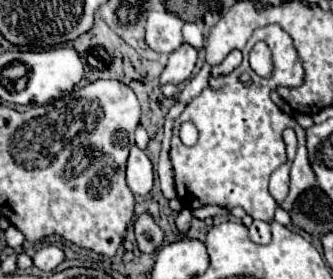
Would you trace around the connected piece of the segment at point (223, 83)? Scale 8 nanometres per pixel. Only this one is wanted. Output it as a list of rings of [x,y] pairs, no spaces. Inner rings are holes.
[[[278,24],[262,26],[252,34],[252,38],[248,40],[248,44],[244,48],[244,60],[234,72],[230,72],[226,76],[210,76],[208,88],[204,88],[174,122],[170,160],[174,166],[176,192],[178,192],[180,202],[186,208],[192,210],[192,208],[200,208],[206,204],[218,204],[224,208],[240,206],[252,218],[272,222],[276,208],[284,208],[286,212],[290,212],[296,198],[304,190],[310,190],[316,184],[316,176],[310,168],[308,152],[306,152],[306,130],[290,114],[282,112],[270,100],[270,92],[276,86],[296,88],[296,86],[304,84],[304,78],[306,78],[306,72],[298,58],[294,42],[292,42],[290,34],[284,32]],[[260,40],[264,40],[272,48],[272,58],[274,58],[274,76],[272,78],[258,76],[248,64],[248,52]],[[242,72],[248,72],[252,76],[250,86],[238,84],[238,76]],[[182,122],[192,122],[200,132],[198,142],[190,148],[184,146],[178,136]],[[286,126],[296,130],[300,150],[296,152],[296,158],[292,160],[292,166],[290,166],[288,198],[282,204],[276,204],[268,192],[268,178],[278,166],[282,166],[288,160],[284,142],[282,142],[282,130]]]

